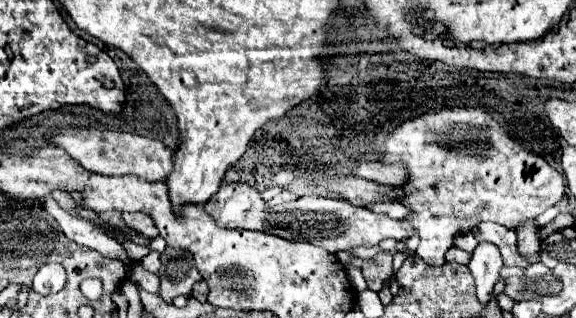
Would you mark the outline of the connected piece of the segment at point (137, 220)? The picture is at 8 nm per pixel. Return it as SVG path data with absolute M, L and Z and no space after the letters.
M123 212L123 222L133 228L135 232L139 234L145 234L147 238L155 238L157 236L157 228L151 220L151 216L145 216L141 212L135 212L135 214L129 214L129 212Z

